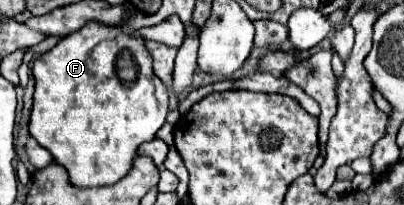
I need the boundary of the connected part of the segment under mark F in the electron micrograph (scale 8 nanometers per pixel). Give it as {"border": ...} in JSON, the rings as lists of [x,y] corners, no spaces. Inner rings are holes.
{"border":[[[87,23],[83,29],[63,37],[51,51],[37,57],[31,71],[35,77],[35,93],[29,117],[29,133],[53,155],[57,165],[67,169],[71,185],[79,189],[113,185],[123,179],[133,167],[139,145],[153,141],[155,133],[165,123],[169,111],[167,87],[159,81],[159,77],[153,75],[151,55],[143,47],[143,39],[127,37],[121,27]],[[123,69],[135,73],[133,81],[131,75],[125,79],[121,77]]]}

